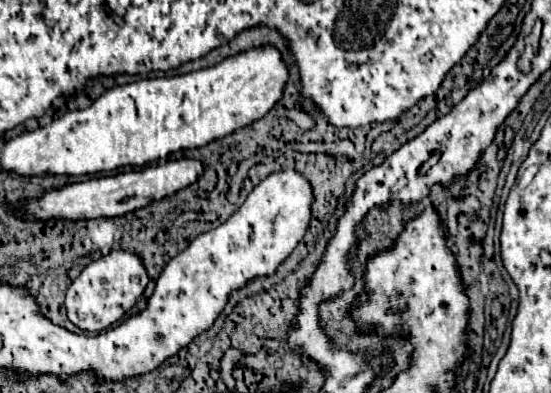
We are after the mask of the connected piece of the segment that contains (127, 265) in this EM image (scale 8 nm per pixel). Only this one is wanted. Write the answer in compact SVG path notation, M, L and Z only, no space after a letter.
M111 251L107 257L101 257L101 259L93 261L91 265L87 265L81 271L81 275L71 283L71 287L67 289L67 299L65 299L67 317L73 325L77 325L79 329L85 329L85 331L107 329L109 325L117 323L123 317L123 313L135 305L135 301L143 293L145 285L147 285L147 273L145 273L141 259L133 253L127 253L127 251Z

